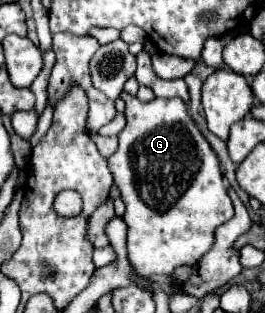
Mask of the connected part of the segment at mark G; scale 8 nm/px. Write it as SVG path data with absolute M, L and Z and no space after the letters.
M129 93L119 95L127 109L127 125L119 133L119 149L109 157L109 169L113 173L113 183L121 191L121 199L127 207L123 221L127 223L127 259L137 275L171 275L181 265L195 265L215 243L215 231L233 217L233 203L221 183L219 159L215 157L211 145L201 135L199 127L187 113L187 105L175 99L153 99L149 103L129 97Z

